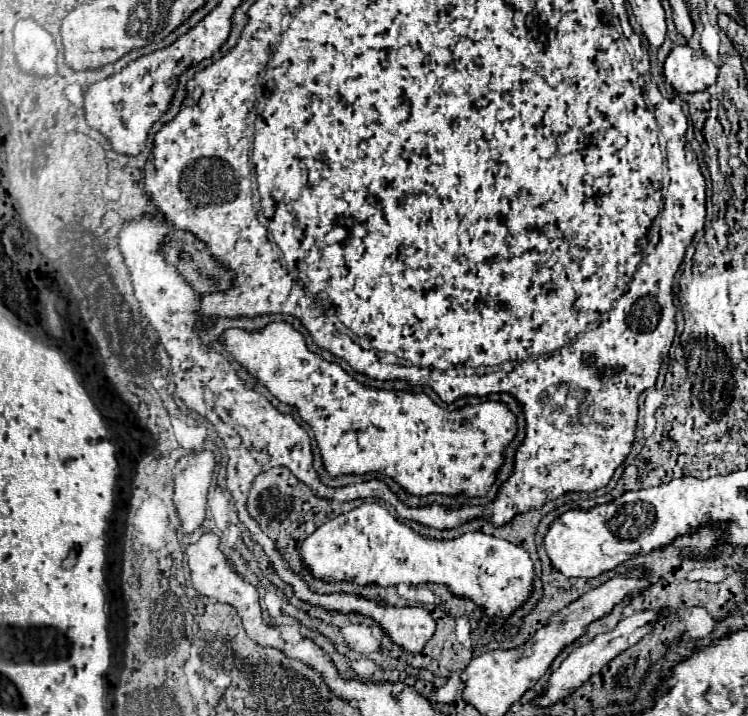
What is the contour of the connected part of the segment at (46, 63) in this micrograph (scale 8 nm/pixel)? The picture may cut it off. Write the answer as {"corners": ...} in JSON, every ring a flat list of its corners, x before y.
{"corners":[[33,18,19,20,15,26,13,50,19,66,37,76,53,76,57,72,57,46,53,36]]}

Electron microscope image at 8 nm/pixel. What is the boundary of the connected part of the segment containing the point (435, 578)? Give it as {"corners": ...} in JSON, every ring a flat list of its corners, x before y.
{"corners":[[365,502,319,526,301,546,305,566,323,580,353,580,361,586,375,582,393,584,427,584,441,582,457,596,471,598,483,606,493,620,493,628,501,628,501,620,517,610,533,588,533,562,517,544,483,534,467,532,451,540,423,536,399,522,385,506]]}

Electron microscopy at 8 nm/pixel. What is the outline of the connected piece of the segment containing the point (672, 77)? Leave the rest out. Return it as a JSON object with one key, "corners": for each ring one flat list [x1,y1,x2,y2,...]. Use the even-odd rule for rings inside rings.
{"corners":[[675,46,665,60,663,74,677,92,697,92,715,84,717,64,691,46]]}

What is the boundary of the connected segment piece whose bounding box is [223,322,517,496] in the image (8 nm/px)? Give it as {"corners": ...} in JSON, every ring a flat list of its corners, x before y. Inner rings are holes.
{"corners":[[273,322,269,326,265,326,261,332,243,332,243,330,227,330,223,332,223,344,227,346,227,350,235,356,235,360,247,368,261,384,265,384,273,396,277,396,281,402,285,404,293,404,301,418,313,428,315,432,315,440,317,440,317,446,321,450,321,458,323,458,323,464,325,464,325,470,331,474,331,476,339,476,339,474,365,474,365,472,383,472,391,478,395,478,407,492,415,494,415,496,423,496,423,494,467,494,467,496,485,496,489,486,493,484,495,480,495,472,497,468,501,466,503,458,501,458,501,452,503,448,511,442,511,438,515,436,517,432,517,426,515,426,515,414,511,414,507,410,505,404,499,404,499,402,481,402,477,406,465,406,461,410,445,410,445,408,439,408,427,394,411,394,411,392,385,392,385,390,375,390,375,388,369,388,369,386,361,386,359,382,355,382,341,366,337,364,331,364,331,362,325,362,321,356,313,354,307,350,307,344,305,344,305,338,293,330,291,324,287,322]]}

